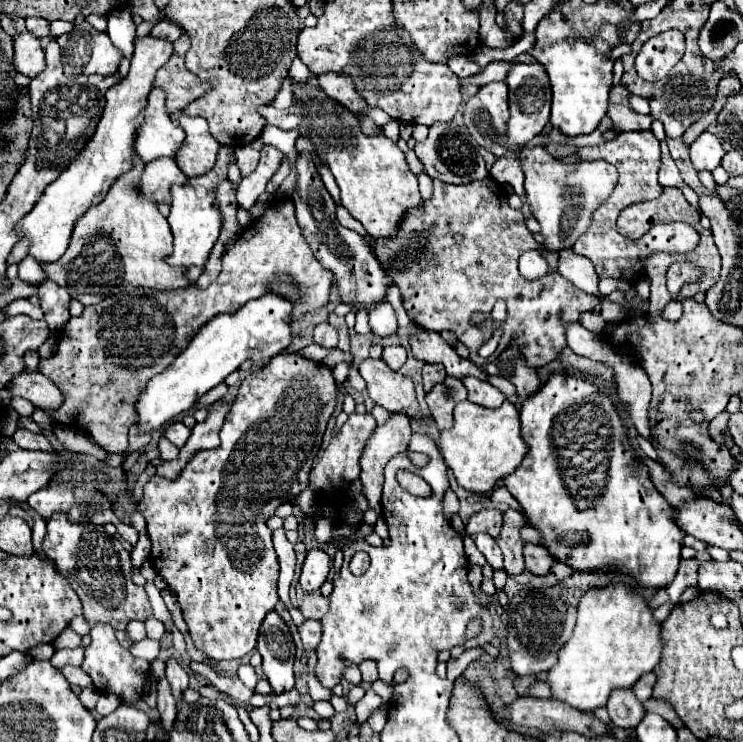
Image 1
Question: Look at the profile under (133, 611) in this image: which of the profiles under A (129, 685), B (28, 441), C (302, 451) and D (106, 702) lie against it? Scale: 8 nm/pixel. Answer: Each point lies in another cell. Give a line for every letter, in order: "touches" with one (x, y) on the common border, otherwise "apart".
A: touches (105, 623)
B: apart
C: touches (132, 572)
D: apart

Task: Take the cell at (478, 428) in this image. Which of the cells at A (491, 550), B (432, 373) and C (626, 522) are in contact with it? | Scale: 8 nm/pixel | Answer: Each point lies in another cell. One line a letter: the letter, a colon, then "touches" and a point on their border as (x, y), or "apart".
A: apart
B: apart
C: touches (525, 443)

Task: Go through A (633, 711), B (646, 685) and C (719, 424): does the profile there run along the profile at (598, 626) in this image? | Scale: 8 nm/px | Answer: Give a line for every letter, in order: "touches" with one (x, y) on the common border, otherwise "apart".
A: touches (612, 692)
B: touches (640, 677)
C: apart

